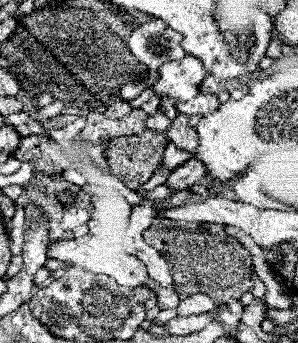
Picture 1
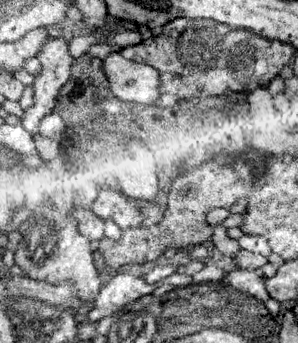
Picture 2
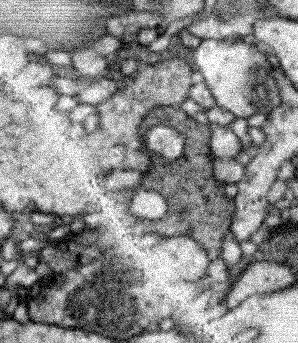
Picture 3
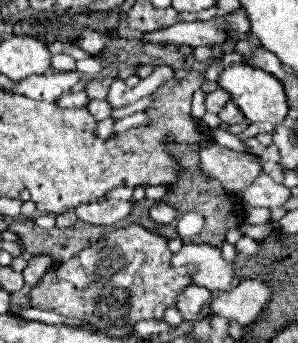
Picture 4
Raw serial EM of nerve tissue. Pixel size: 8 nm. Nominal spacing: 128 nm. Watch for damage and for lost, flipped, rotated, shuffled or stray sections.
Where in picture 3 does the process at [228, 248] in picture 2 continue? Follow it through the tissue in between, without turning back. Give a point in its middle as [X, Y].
[103, 90]

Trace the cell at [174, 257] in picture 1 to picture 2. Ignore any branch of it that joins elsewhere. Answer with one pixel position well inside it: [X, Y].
[97, 122]

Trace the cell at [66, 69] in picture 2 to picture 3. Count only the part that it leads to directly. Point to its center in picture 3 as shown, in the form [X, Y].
[284, 132]

